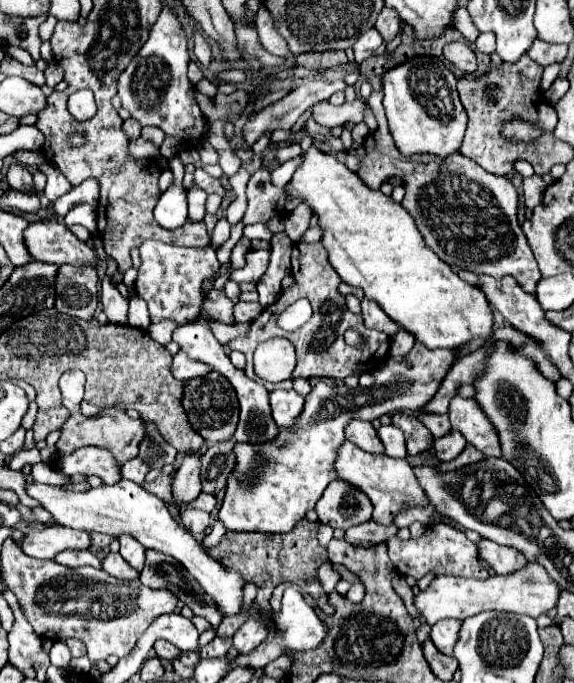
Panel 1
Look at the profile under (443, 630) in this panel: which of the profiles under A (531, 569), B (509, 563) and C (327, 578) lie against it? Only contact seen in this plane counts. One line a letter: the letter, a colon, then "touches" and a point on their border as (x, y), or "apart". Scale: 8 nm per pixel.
A: touches (447, 618)
B: apart
C: apart

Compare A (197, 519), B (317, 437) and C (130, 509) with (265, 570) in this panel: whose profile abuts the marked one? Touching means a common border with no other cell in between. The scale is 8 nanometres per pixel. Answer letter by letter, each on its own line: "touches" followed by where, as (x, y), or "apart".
A: apart
B: touches (265, 532)
C: touches (226, 566)

